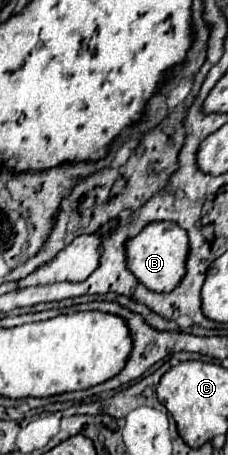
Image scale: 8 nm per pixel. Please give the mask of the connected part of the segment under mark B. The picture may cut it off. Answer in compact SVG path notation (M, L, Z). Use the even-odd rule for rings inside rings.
M158 221L144 227L144 231L138 233L134 239L130 239L126 245L130 271L136 275L136 279L142 285L146 285L156 293L170 293L182 283L186 275L188 253L190 253L188 233L180 225L170 221Z

